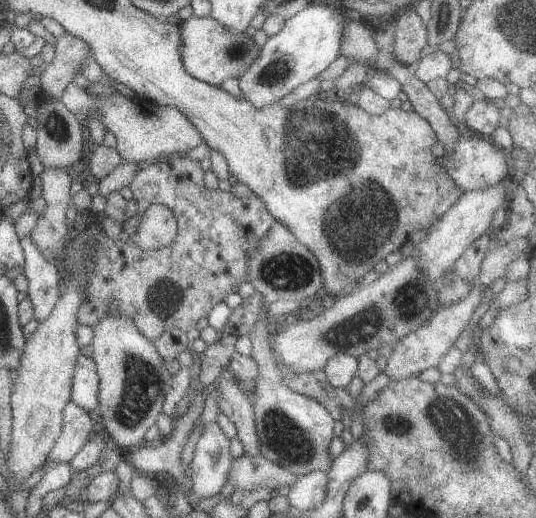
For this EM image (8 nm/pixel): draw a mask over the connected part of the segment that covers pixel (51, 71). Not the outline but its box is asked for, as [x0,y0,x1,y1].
[40,33,89,100]

